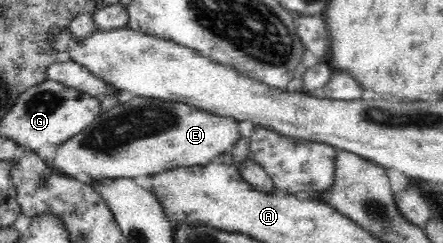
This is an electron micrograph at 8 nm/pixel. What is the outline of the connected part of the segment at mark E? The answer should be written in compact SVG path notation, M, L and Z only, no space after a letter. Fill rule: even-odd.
M136 96L124 103L114 105L107 112L99 113L85 130L61 144L55 157L51 158L53 160L51 165L59 173L65 173L89 184L90 178L131 177L133 179L136 176L149 176L151 173L171 169L177 165L210 164L220 155L232 153L233 146L240 140L239 123L236 117L210 113L206 109L195 108L195 105L187 104L186 101Z

